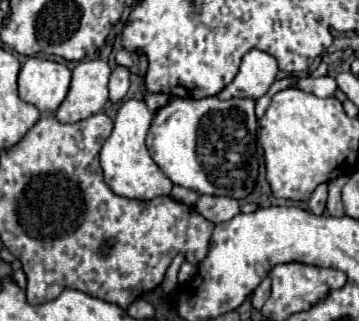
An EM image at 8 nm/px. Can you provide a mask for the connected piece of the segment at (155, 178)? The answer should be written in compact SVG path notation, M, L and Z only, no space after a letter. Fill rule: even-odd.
M134 99L124 101L114 119L114 131L106 139L100 151L100 163L104 171L104 181L116 195L122 195L128 199L154 199L158 195L170 195L170 189L174 183L152 161L146 149L146 135L152 125L152 119L154 119L154 113L146 107L146 103L134 101Z

